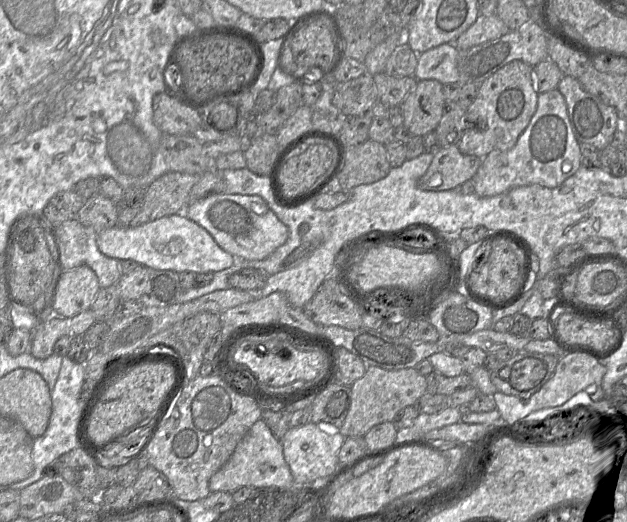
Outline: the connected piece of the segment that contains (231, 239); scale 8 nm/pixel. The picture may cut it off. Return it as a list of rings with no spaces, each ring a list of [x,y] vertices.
[[[210,194],[190,202],[183,213],[206,229],[222,249],[245,260],[265,259],[288,238],[286,225],[278,219],[268,204],[256,195]]]

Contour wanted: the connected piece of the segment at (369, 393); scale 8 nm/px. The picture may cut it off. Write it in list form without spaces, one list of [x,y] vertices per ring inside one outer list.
[[[370,366],[365,375],[351,386],[351,402],[348,414],[339,432],[346,437],[363,437],[375,425],[392,422],[407,406],[414,405],[427,392],[427,379],[415,368],[385,370]]]

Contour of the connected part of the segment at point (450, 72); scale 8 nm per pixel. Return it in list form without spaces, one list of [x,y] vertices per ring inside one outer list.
[[[445,43],[419,54],[414,76],[417,80],[437,80],[443,85],[460,82],[458,52],[454,43]]]

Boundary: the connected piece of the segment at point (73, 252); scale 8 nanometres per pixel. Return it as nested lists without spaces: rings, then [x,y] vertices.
[[[77,218],[64,221],[53,227],[57,236],[60,260],[65,271],[86,265],[97,276],[100,289],[116,284],[121,277],[119,260],[103,255],[97,247],[98,230],[92,226],[82,224]]]

